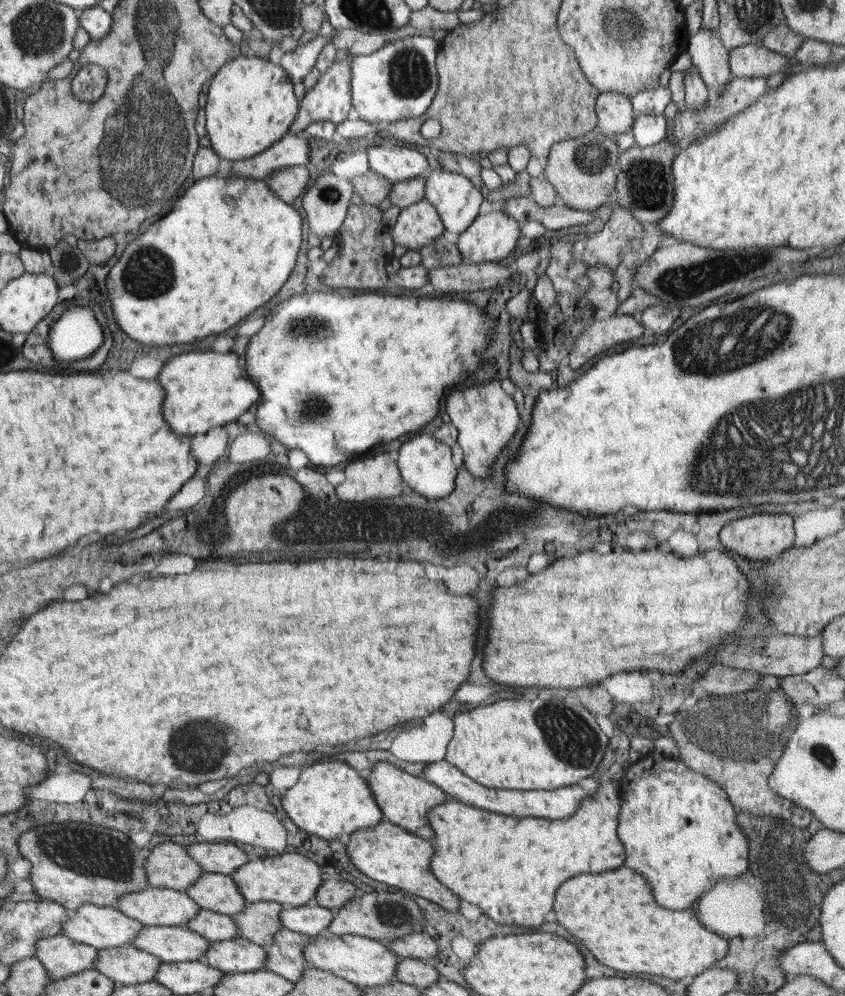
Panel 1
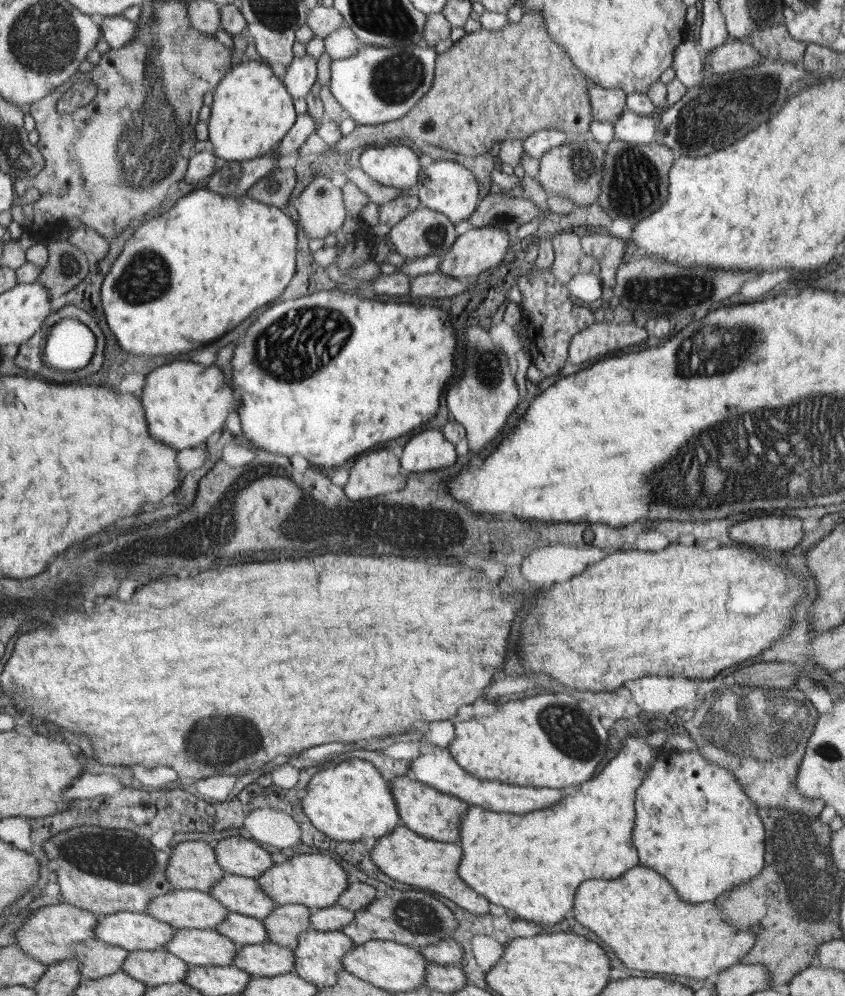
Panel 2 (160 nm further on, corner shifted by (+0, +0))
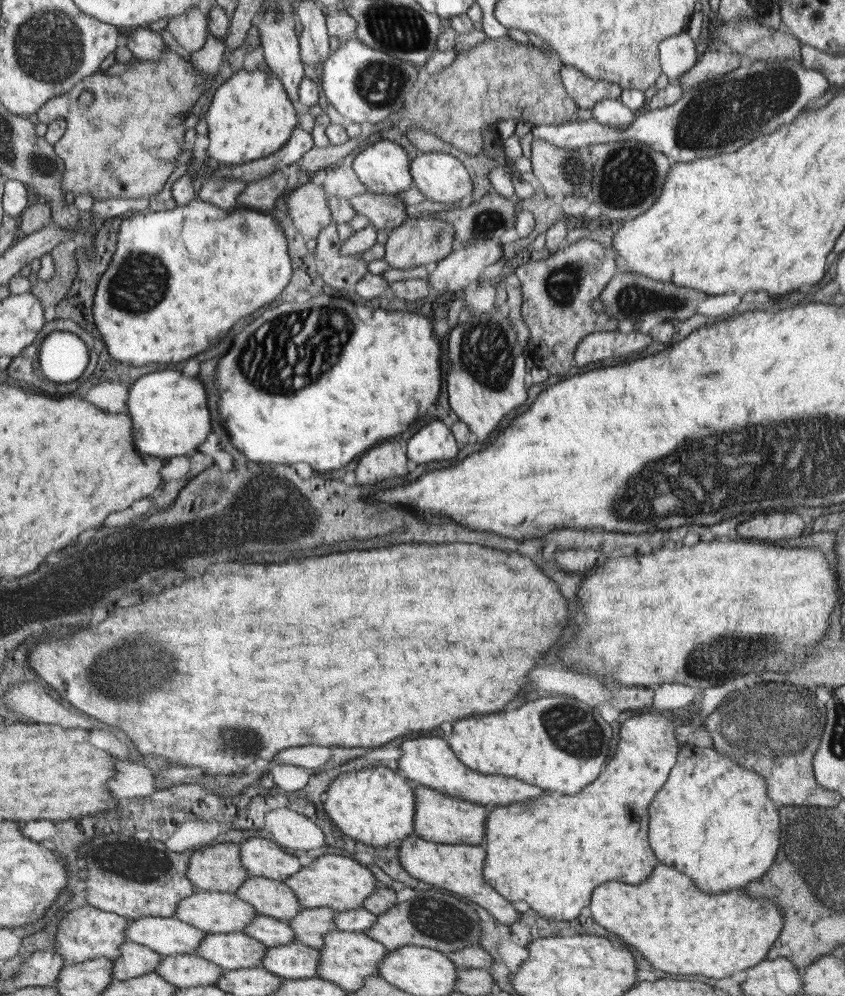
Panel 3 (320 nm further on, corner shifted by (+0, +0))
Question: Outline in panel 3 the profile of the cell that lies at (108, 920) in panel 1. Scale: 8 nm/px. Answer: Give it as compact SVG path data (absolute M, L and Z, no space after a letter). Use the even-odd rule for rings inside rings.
M176 917L131 919L127 928L127 942L154 949L163 956L193 955L205 938L207 932Z

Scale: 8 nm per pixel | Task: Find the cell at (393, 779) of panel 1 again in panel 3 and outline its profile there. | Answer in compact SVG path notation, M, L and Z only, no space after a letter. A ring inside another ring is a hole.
M419 786L415 790L414 833L428 842L450 845L483 845L489 811L484 805L474 804L443 792Z

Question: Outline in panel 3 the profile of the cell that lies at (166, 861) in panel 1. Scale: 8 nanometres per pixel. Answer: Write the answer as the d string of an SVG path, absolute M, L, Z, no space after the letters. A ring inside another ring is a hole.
M239 844L203 846L190 854L187 877L197 890L234 893L250 877L241 855Z

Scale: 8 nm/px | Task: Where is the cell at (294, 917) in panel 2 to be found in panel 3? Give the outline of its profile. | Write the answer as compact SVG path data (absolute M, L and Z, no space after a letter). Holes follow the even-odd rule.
M328 907L303 909L298 916L288 920L295 930L295 940L310 948L322 949L325 936L337 930L336 909Z

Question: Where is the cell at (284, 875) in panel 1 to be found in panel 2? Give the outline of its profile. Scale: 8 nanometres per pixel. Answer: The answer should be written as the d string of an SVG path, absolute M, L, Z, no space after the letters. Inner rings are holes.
M290 854L286 862L275 863L272 868L254 878L278 905L303 904L311 908L326 908L337 904L348 888L348 874L330 854Z

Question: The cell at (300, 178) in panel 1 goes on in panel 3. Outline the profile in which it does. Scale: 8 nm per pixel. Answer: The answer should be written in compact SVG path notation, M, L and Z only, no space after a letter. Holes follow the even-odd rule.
M278 170L266 178L247 183L237 196L238 207L251 208L251 210L268 210L280 196L287 183L287 174Z

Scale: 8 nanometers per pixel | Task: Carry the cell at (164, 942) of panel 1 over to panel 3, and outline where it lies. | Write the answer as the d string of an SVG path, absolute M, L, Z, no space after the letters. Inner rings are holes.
M242 931L207 933L207 938L194 950L194 955L220 966L226 972L260 966L266 950L266 945Z

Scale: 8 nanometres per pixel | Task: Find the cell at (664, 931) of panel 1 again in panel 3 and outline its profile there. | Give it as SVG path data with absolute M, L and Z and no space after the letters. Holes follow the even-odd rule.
M660 864L646 879L646 884L630 886L618 881L603 882L598 890L594 890L589 908L592 918L600 926L622 938L622 944L634 948L634 952L646 956L656 970L718 980L760 965L784 928L783 908L778 903L746 896L744 888L730 889L722 894L704 894L686 873Z

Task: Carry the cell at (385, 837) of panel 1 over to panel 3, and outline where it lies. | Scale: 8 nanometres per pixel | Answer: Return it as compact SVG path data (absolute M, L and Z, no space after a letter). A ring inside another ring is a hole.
M413 831L411 836L402 840L399 847L400 862L410 876L432 884L435 888L440 888L445 892L476 902L503 924L511 925L523 916L522 913L516 911L513 903L492 888L484 878L483 864L487 852L483 845L438 844L420 838Z

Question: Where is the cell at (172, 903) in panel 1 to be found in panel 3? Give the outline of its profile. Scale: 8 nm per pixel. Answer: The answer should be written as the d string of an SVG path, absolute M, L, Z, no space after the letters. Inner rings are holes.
M196 890L195 894L179 902L177 914L174 917L207 933L228 934L245 930L257 915L257 910L236 893Z

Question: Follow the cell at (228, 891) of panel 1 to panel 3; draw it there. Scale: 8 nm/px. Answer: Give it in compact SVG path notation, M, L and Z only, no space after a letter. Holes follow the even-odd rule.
M250 876L234 893L248 901L258 914L281 921L295 918L304 909L295 892L284 881Z

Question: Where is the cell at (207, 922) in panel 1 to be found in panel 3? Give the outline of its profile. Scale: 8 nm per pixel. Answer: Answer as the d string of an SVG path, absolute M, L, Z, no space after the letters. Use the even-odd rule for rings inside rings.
M258 914L257 918L242 932L259 940L260 944L264 944L270 949L282 947L296 941L295 930L287 921L281 921L276 917L262 914Z

